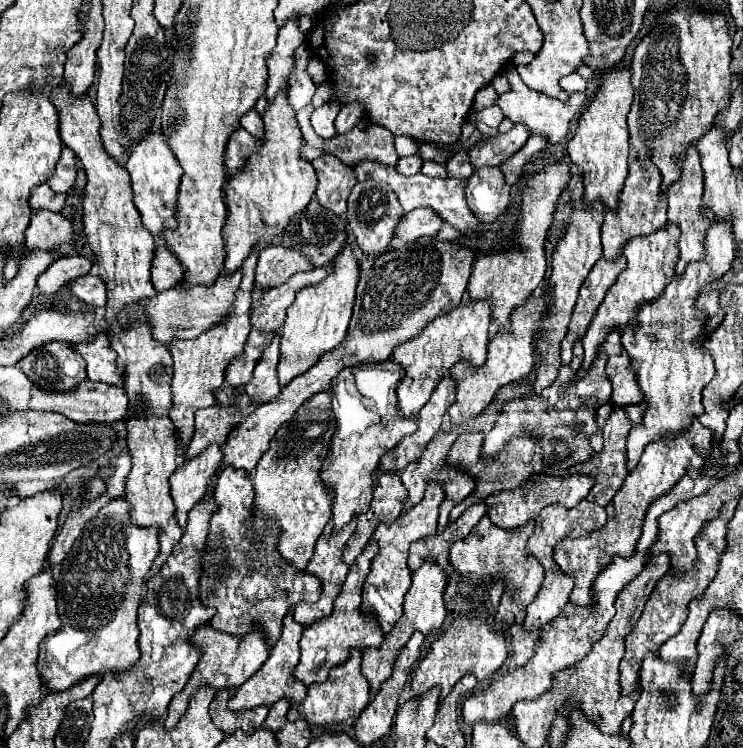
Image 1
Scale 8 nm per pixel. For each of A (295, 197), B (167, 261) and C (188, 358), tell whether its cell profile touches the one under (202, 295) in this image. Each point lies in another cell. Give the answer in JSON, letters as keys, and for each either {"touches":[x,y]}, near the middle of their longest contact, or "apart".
{"A":{"touches":[232,273]},"B":{"touches":[168,289]},"C":{"touches":[221,322]}}

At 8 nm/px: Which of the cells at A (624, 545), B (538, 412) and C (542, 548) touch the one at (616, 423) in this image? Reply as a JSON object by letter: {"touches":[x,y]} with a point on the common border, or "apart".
{"A":{"touches":[620,485]},"B":{"touches":[581,462]},"C":{"touches":[595,503]}}

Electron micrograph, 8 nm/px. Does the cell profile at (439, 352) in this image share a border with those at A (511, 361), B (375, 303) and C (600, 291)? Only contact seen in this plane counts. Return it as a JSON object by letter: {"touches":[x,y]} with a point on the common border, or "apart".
{"A":{"touches":[470,365]},"B":{"touches":[427,326]},"C":"apart"}

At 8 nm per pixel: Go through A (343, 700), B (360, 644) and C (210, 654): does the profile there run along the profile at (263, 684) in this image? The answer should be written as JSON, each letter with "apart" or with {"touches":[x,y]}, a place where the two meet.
{"A":{"touches":[302,699]},"B":{"touches":[298,662]},"C":{"touches":[255,672]}}

